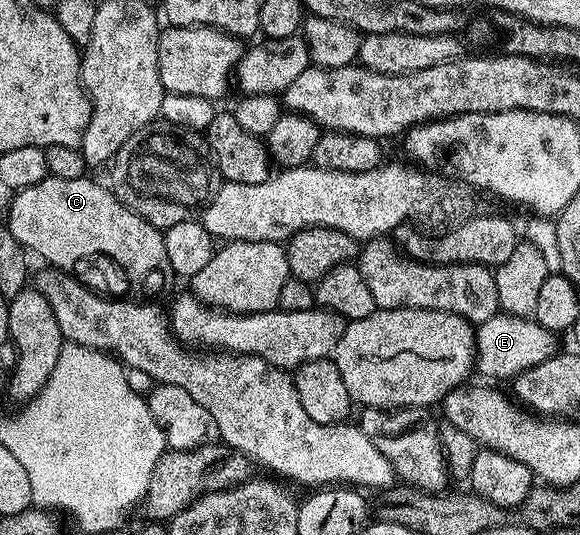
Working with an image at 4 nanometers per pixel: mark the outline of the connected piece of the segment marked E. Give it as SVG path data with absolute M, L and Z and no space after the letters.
M504 311L497 312L491 319L480 322L475 329L475 369L485 377L506 377L512 379L517 374L543 363L553 356L555 346L553 346L554 330L544 329L538 321L534 321L532 316L516 317L514 313Z

